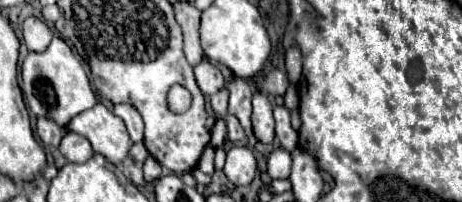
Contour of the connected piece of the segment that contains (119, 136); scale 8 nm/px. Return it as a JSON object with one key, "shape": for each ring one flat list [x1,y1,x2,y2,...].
{"shape":[[101,103,79,113,69,123,67,131,87,137,93,151,105,155,105,159,109,159,113,165,121,165,133,147,133,141,125,131,125,123,121,123,121,119,117,119,117,115,113,115]]}

